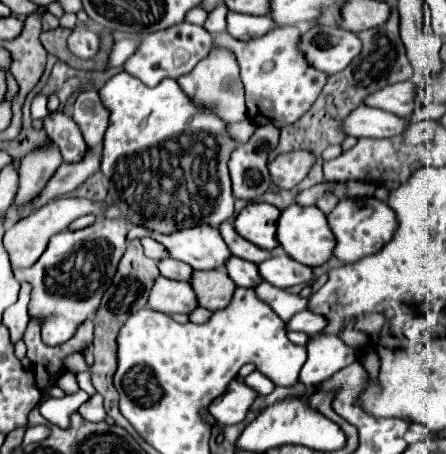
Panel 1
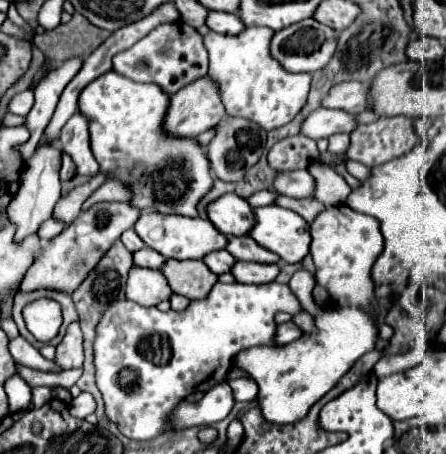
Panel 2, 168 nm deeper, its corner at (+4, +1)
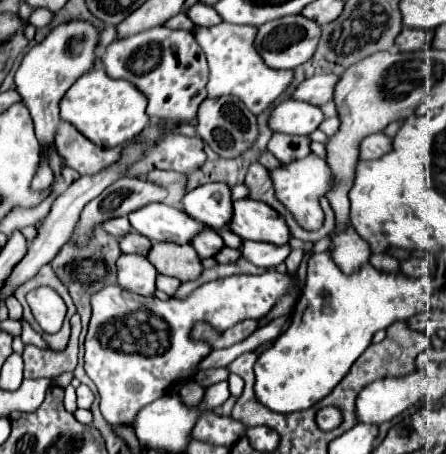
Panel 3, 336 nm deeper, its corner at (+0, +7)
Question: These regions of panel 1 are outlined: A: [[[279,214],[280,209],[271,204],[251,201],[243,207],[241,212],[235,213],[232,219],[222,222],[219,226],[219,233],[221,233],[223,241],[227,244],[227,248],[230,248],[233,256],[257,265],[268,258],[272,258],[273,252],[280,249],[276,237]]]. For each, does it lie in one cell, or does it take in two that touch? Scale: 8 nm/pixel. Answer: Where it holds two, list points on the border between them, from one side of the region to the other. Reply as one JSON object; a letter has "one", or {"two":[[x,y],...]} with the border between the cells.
{"A":{"two":[[233,218],[232,226],[240,235],[272,252]]}}

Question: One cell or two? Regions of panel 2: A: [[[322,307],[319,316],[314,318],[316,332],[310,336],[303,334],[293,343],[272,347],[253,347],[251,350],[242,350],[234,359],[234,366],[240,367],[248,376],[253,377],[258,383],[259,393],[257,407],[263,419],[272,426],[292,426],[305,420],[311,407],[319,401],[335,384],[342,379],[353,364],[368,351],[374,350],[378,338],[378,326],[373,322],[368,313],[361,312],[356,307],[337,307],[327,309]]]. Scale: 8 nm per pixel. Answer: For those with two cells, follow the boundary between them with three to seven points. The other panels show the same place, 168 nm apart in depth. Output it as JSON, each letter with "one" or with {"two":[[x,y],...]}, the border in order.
{"A":"one"}

